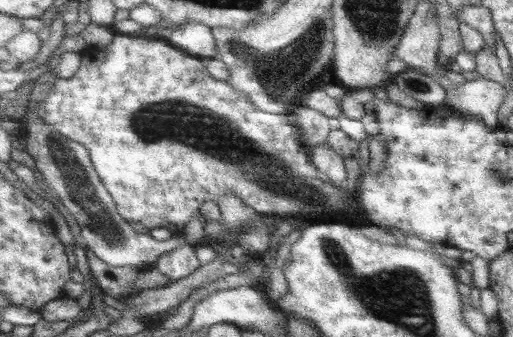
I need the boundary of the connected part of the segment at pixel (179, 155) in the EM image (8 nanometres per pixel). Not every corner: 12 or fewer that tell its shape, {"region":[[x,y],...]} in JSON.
{"region":[[117,33],[38,107],[127,221],[237,195],[278,221],[354,191],[290,114]]}

